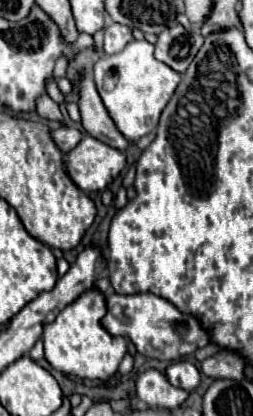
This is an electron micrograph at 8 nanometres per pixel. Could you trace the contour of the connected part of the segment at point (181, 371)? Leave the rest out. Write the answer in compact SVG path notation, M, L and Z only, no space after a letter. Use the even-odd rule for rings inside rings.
M189 361L173 363L171 367L167 367L165 377L173 387L179 387L179 389L185 389L185 391L195 391L201 383L199 369Z

